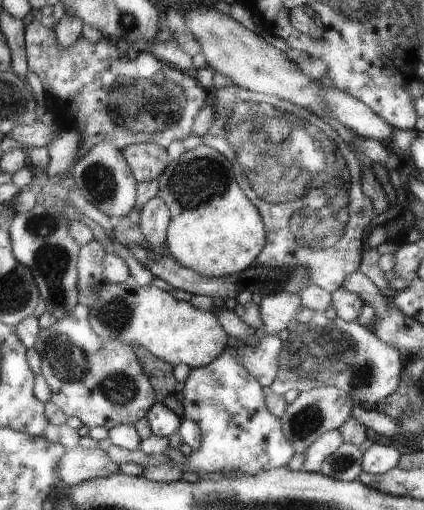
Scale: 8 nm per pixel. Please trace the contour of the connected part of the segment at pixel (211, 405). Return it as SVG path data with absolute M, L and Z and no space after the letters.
M229 347L208 366L193 368L179 395L184 407L182 418L194 419L201 430L200 448L191 451L185 462L198 474L254 474L286 467L295 454L284 436L281 418L268 410L263 386L237 361L236 349Z

